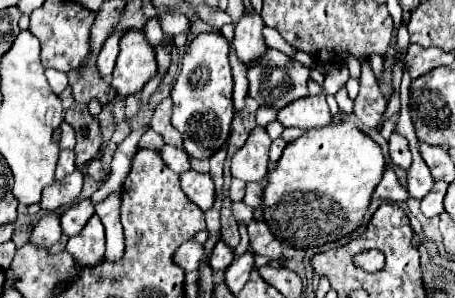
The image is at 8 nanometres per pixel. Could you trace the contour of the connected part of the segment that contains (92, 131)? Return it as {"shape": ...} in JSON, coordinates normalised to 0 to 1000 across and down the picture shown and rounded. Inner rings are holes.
{"shape":[[[160,349],[143,376],[143,409],[152,409],[169,450],[165,490],[165,557],[178,570],[187,544],[213,530],[226,490],[226,450],[218,430],[218,396],[196,383],[187,349]]]}

